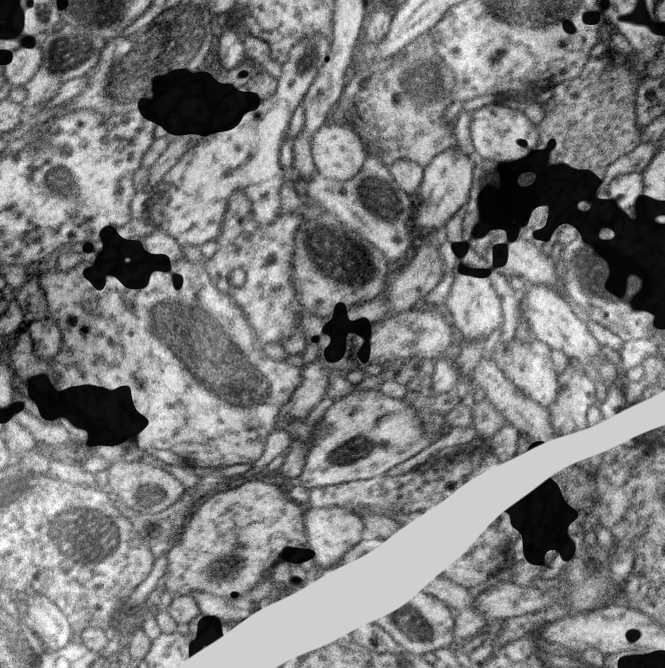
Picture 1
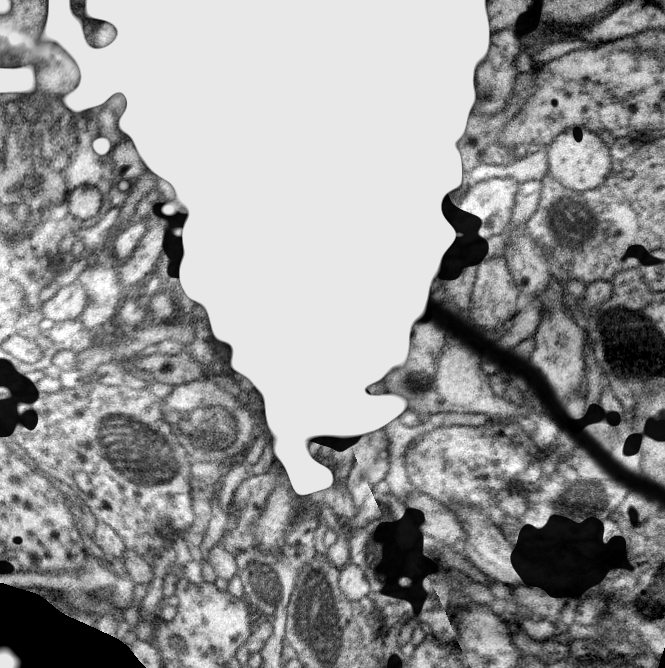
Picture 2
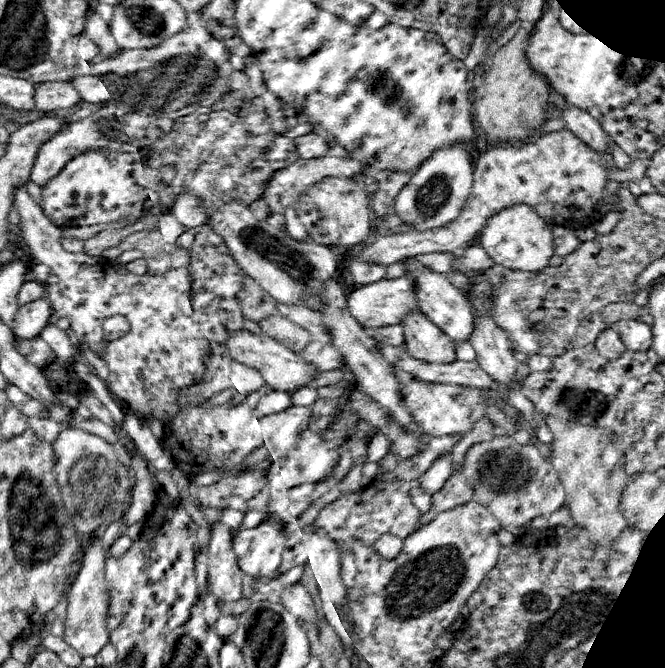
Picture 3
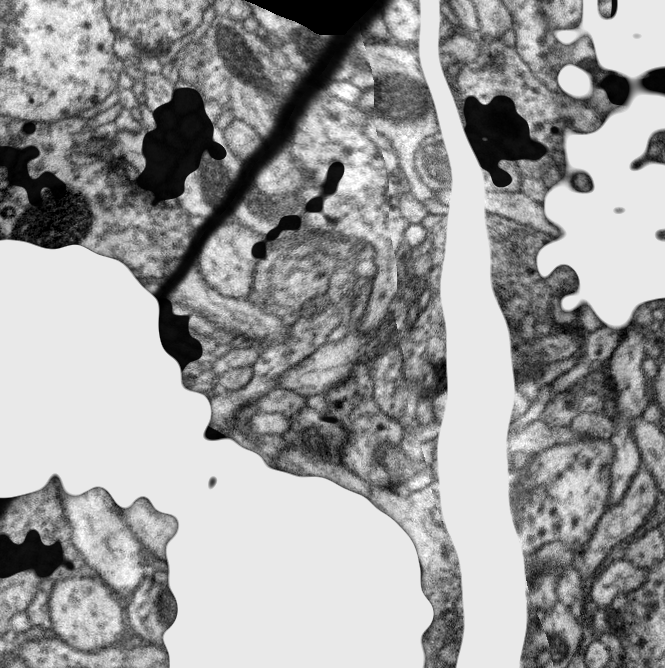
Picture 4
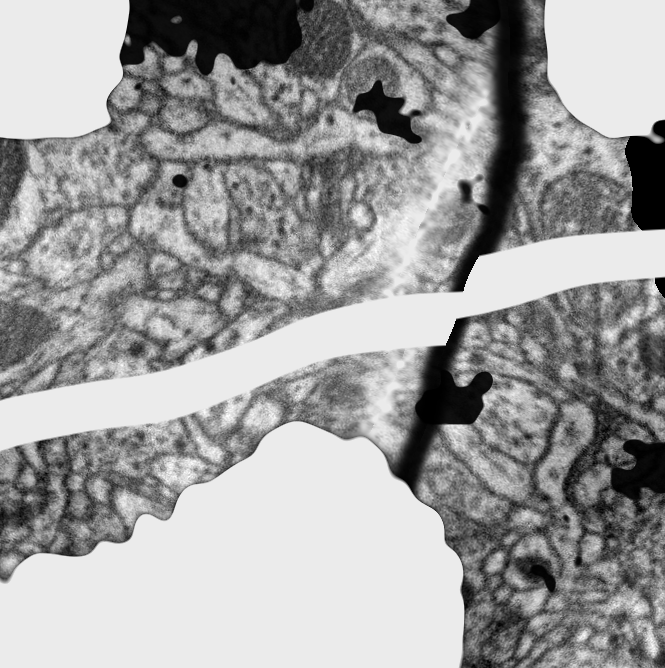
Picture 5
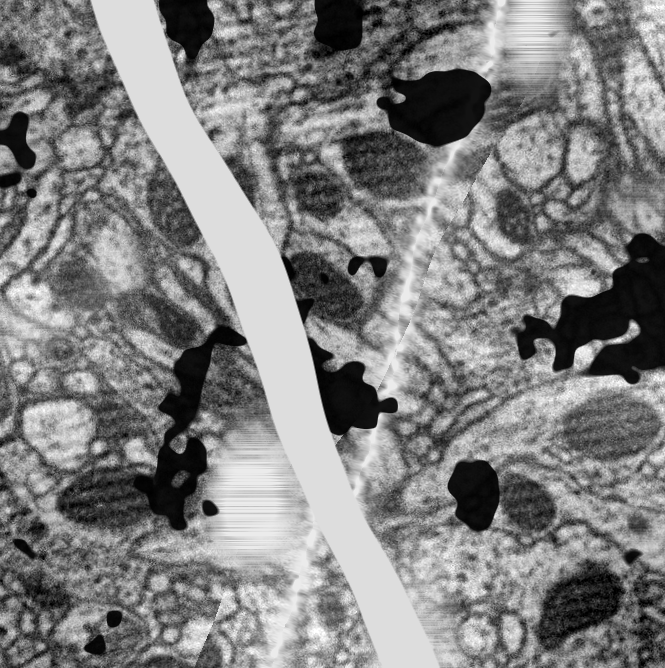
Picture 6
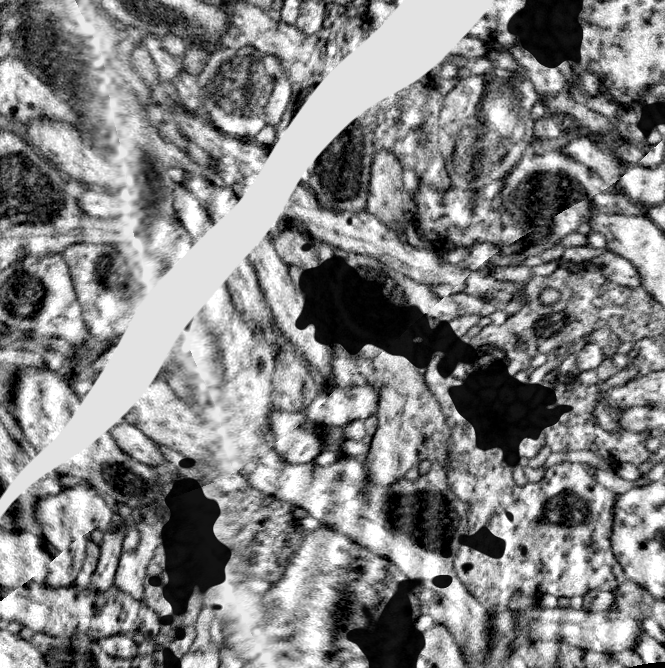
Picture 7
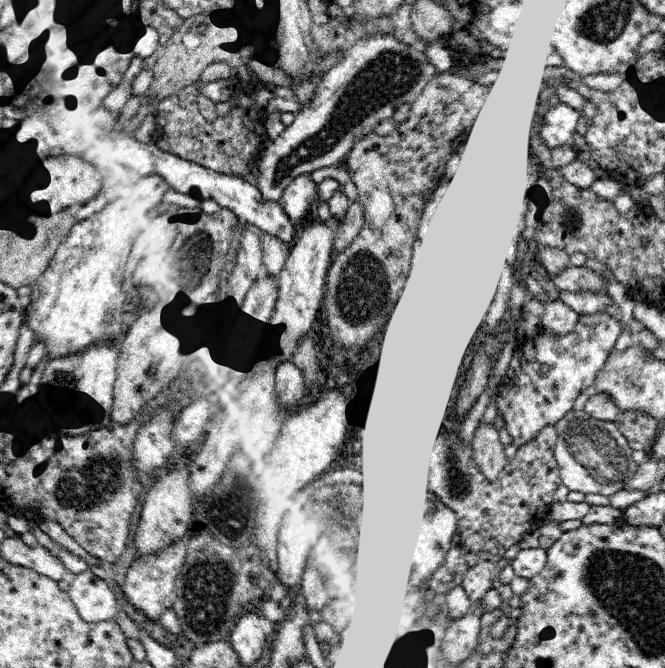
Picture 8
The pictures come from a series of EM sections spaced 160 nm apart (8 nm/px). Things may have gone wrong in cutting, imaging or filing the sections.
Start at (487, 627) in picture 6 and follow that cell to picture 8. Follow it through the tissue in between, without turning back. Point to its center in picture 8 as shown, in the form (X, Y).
(558, 128)

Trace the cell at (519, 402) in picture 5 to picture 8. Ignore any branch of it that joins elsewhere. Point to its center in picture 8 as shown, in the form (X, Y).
(248, 639)

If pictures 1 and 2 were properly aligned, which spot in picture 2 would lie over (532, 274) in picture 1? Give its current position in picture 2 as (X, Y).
(564, 322)

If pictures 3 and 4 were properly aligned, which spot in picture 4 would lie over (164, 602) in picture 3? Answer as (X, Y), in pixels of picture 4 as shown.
(314, 148)

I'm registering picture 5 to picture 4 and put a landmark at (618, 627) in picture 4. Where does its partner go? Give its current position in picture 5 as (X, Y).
(614, 520)

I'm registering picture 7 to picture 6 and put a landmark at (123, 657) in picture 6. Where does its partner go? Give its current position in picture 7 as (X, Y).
(493, 164)

